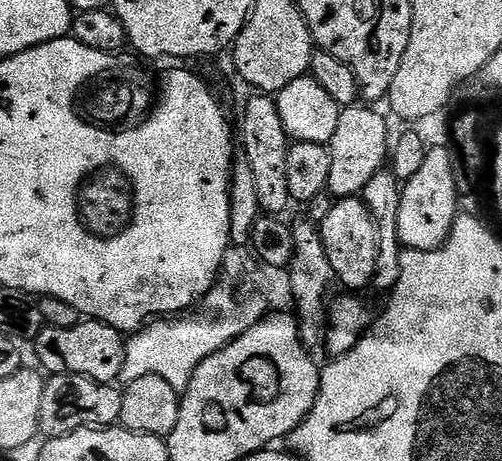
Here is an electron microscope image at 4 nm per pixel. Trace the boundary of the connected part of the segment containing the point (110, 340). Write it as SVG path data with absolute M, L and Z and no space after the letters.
M86 318L71 328L43 327L42 333L33 340L32 348L47 373L56 376L87 376L101 384L114 384L122 375L126 340L123 333L112 326Z

